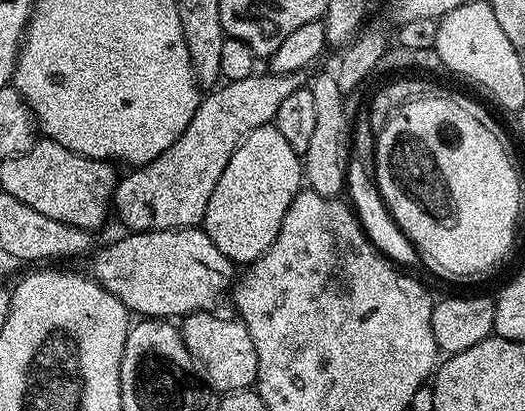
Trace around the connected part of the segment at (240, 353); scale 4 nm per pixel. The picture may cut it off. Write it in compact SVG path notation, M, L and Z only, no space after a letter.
M200 311L182 318L181 332L185 347L189 347L191 356L201 366L206 384L216 394L226 395L238 389L252 388L257 375L257 351L253 347L253 339L249 339L249 331L242 319L230 321L217 314L215 311Z

